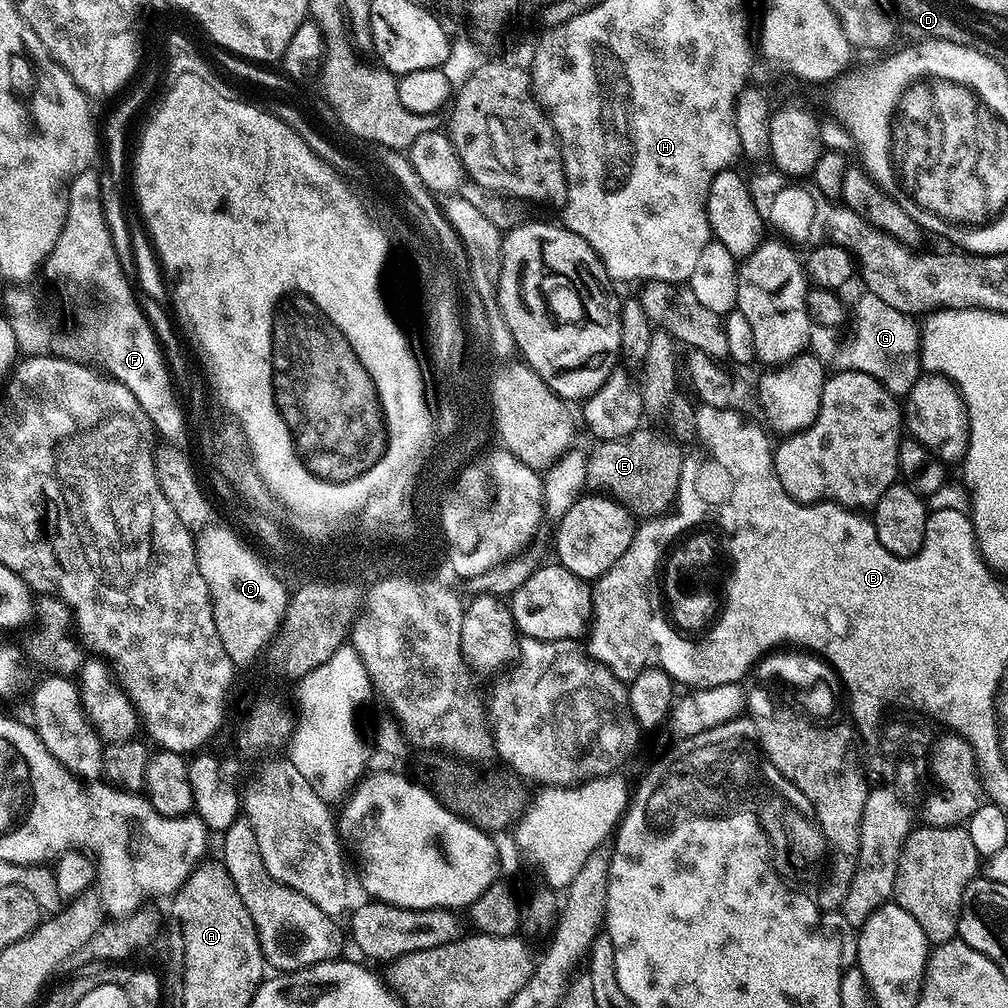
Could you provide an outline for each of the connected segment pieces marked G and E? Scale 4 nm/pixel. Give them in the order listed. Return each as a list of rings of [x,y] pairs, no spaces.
[[[865,291],[862,294],[856,304],[856,332],[852,340],[841,348],[836,358],[837,367],[870,374],[882,381],[893,395],[907,395],[922,374],[921,329],[913,317],[895,310],[873,292]]]
[[[641,426],[637,432],[621,440],[599,441],[595,445],[597,448],[592,453],[589,451],[586,456],[585,485],[593,493],[611,496],[613,500],[617,500],[623,508],[627,508],[637,518],[663,516],[675,505],[676,491],[681,484],[680,475],[686,463],[686,456],[680,453],[683,452],[681,445],[667,435],[664,436],[651,432],[648,426]]]

